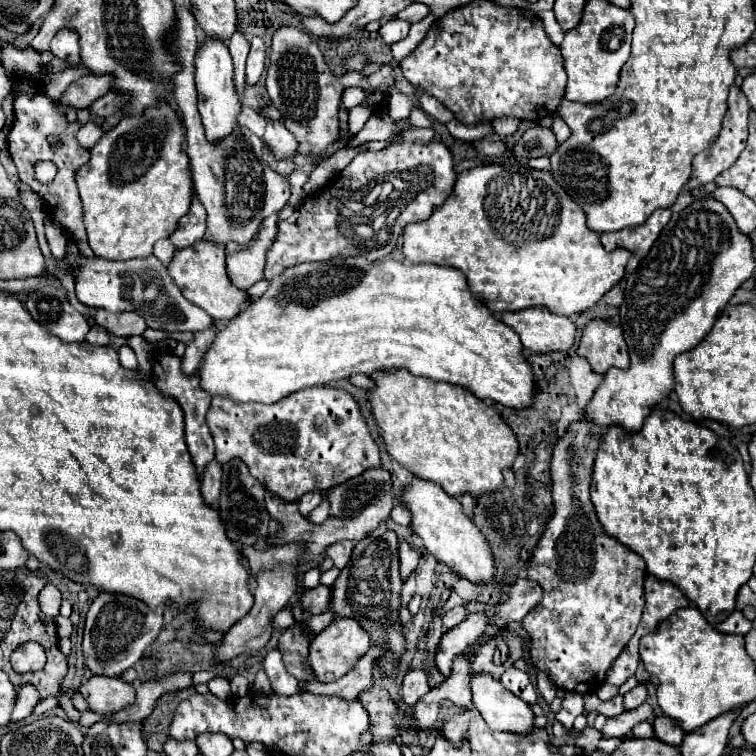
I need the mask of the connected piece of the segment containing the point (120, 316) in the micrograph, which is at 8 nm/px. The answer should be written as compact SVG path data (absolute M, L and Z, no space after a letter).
M105 309L95 311L95 323L117 337L143 335L147 329L145 319L139 313L109 313Z

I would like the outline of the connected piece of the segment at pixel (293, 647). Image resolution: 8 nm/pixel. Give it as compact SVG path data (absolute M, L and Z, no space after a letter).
M295 623L293 627L283 631L283 635L279 639L279 651L283 655L283 663L285 663L287 671L295 679L299 679L299 681L311 681L313 679L313 671L307 663L309 637L307 637L305 629L301 629L299 623Z

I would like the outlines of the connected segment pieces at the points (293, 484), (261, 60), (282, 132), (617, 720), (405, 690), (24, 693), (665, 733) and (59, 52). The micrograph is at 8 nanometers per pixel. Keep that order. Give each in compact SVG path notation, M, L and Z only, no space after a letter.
M335 387L301 389L301 393L291 393L273 405L235 405L231 399L213 397L207 411L207 425L215 441L215 461L221 465L233 457L245 461L249 473L261 481L267 491L281 497L283 501L299 501L309 491L329 491L331 487L357 477L365 469L379 467L379 449L369 435L359 405L347 391Z
M253 37L251 51L247 57L247 69L245 69L247 85L255 85L259 81L263 69L265 69L265 45L263 45L261 37Z
M265 117L265 135L263 135L263 141L267 143L267 147L271 149L271 153L277 157L277 159L283 159L283 157L293 157L297 153L297 141L295 137L285 129L283 123L279 121L271 121Z
M643 703L633 711L623 711L617 717L609 717L607 723L601 729L601 735L603 735L603 739L627 737L637 723L641 723L641 721L645 721L649 717L653 717L653 711L651 711L651 707L647 703Z
M411 669L403 677L403 687L401 687L401 697L403 701L413 707L425 693L429 693L427 685L427 675L423 669Z
M23 685L19 689L19 697L17 697L17 703L15 703L15 709L11 713L11 719L9 723L17 723L17 721L23 721L25 717L31 715L33 707L39 703L39 693L33 685Z
M665 715L653 719L653 733L655 733L655 737L659 741L665 741L667 745L675 745L675 747L681 745L681 741L685 737L685 733L681 731L681 727L673 719L669 719Z
M71 29L59 31L51 41L51 53L63 59L69 67L79 67L79 39Z

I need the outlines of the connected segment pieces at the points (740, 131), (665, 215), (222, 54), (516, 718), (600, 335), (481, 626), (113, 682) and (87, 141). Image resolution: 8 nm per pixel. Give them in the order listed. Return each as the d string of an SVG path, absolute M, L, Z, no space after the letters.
M733 83L729 89L727 113L717 141L707 151L701 151L693 161L693 175L701 181L701 185L715 181L715 177L729 169L745 149L747 115L749 101L745 93L741 93L741 87Z
M657 209L649 217L649 221L645 221L645 225L633 229L621 229L615 233L605 233L601 235L601 243L607 251L627 249L639 257L645 257L645 253L649 253L651 245L659 237L661 229L669 223L669 217L671 217L671 209Z
M205 39L203 47L195 57L195 83L199 93L199 113L205 127L205 137L209 143L217 143L225 139L229 133L237 129L237 117L241 113L241 101L233 85L233 63L227 45L217 39Z
M473 673L471 675L471 695L473 705L485 719L491 731L507 731L525 735L533 729L531 707L507 691L493 675Z
M601 319L587 323L577 355L585 357L591 369L599 375L605 375L611 367L629 369L629 353L623 331Z
M471 613L461 625L445 631L435 653L435 665L443 677L449 677L449 667L453 657L461 655L469 645L477 643L481 633L485 631L487 615L485 613Z
M93 675L87 683L79 687L91 711L101 715L111 715L135 701L135 687L119 677Z
M89 121L89 123L85 123L85 125L77 131L77 141L81 141L81 145L85 145L87 149L91 149L91 147L99 141L101 135L103 135L103 133L101 133L101 127L99 127L95 121Z

